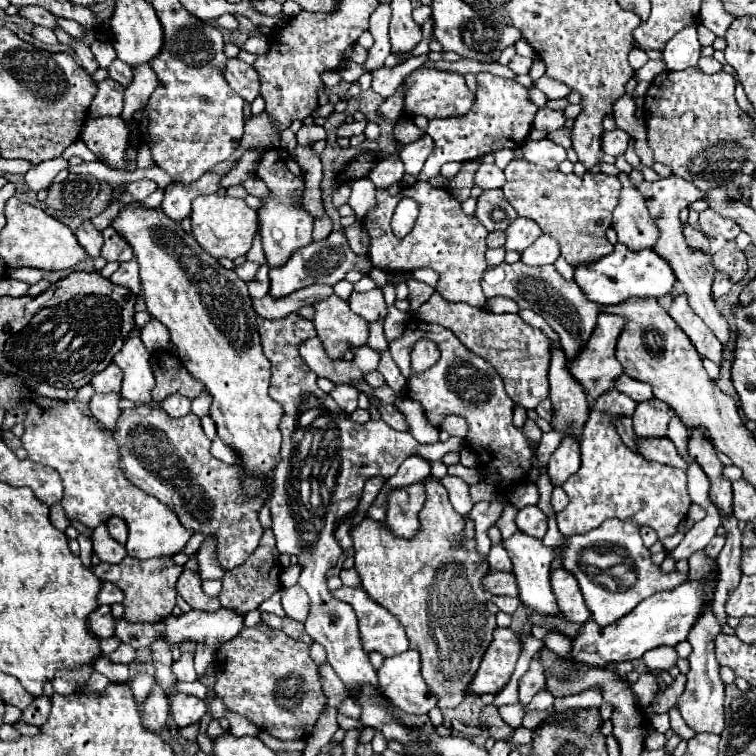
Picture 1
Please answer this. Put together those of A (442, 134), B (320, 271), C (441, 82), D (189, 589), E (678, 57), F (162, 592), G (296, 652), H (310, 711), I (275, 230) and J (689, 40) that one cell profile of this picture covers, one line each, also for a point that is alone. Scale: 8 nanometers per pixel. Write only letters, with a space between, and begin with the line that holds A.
A
B
C
D
E J
F
G H
I

